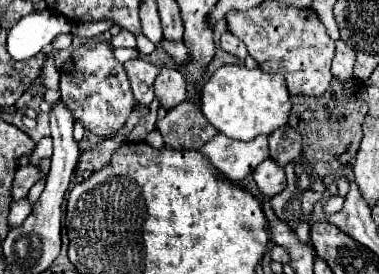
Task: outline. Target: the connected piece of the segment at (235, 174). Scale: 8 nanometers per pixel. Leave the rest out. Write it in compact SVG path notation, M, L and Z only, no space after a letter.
M217 134L217 138L211 138L211 142L207 142L199 152L235 182L247 178L247 174L251 174L269 156L267 136L253 138L251 142L235 142L225 134Z

